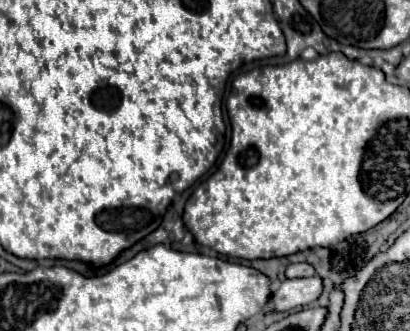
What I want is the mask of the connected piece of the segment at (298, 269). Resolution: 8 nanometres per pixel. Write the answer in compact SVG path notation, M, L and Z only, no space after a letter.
M291 264L285 270L287 278L305 278L305 276L315 276L315 268L311 264Z

